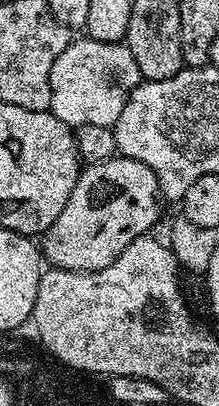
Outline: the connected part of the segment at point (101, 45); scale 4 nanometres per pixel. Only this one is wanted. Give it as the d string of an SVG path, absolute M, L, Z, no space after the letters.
M89 38L81 39L71 39L64 54L60 54L56 62L52 62L49 111L53 112L56 119L70 125L74 130L80 126L113 128L116 118L120 118L120 110L124 110L127 96L137 84L143 83L140 66L136 66L136 58L132 58L132 50L128 50L125 43L109 44Z

